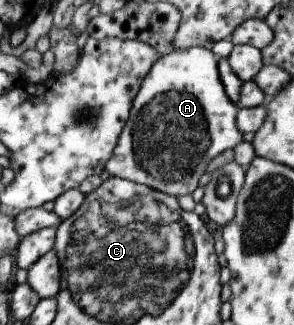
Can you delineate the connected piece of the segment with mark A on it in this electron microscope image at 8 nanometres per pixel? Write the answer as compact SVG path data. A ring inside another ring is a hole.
M203 47L173 49L157 58L142 80L127 122L105 163L104 170L109 176L127 179L179 198L195 190L197 180L211 158L242 140L243 133L239 132L235 122L238 108L226 97L217 61L217 56Z

